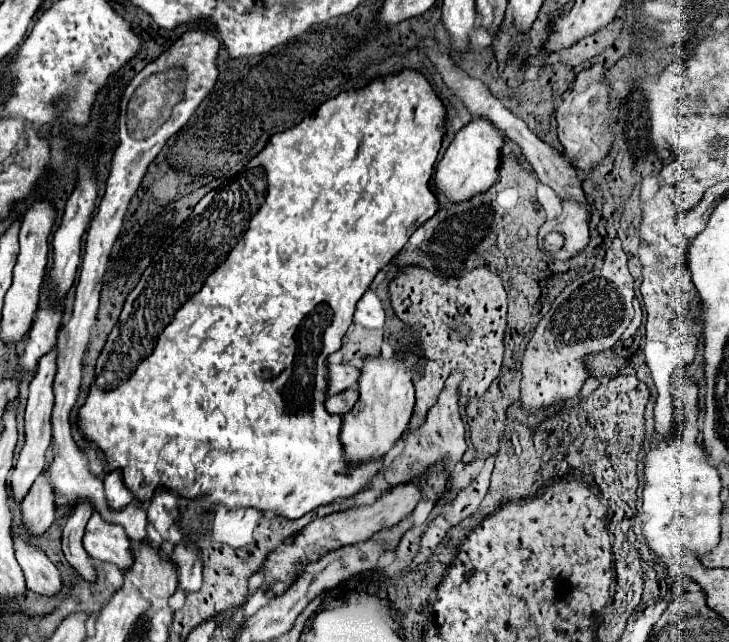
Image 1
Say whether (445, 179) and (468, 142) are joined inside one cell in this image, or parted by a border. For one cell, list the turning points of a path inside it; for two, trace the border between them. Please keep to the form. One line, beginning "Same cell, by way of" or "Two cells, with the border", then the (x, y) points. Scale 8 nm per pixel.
Same cell, by way of (457, 177), (467, 164)

